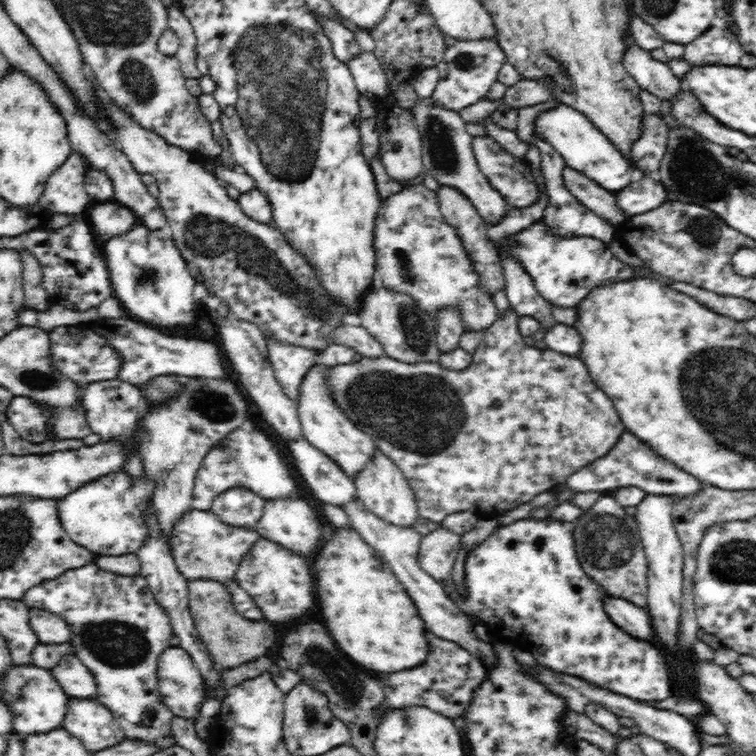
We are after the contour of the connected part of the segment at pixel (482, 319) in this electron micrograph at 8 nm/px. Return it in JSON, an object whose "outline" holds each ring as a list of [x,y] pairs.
{"outline":[[[422,183],[404,187],[397,194],[388,196],[380,206],[374,232],[375,272],[381,283],[387,284],[387,288],[395,288],[395,292],[406,292],[418,304],[418,309],[426,314],[432,313],[435,318],[436,313],[447,307],[458,309],[465,330],[486,330],[499,318],[493,295],[477,286],[476,271],[473,270],[472,262],[469,262],[468,254],[465,254],[465,249],[462,248],[461,239],[456,229],[450,226],[441,214],[437,192],[428,190]]]}

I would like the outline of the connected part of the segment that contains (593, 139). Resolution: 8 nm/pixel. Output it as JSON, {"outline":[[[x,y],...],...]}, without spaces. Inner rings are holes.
{"outline":[[[556,104],[555,107],[540,112],[535,118],[533,130],[562,155],[566,165],[585,175],[601,188],[615,193],[623,191],[632,183],[632,172],[635,169],[633,162],[627,160],[599,128],[575,108]]]}

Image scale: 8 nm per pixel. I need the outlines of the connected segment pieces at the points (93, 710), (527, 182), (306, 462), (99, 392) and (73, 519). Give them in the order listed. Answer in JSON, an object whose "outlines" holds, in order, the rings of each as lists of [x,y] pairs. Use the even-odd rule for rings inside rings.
{"outlines":[[[[70,698],[61,728],[72,732],[92,753],[124,742],[124,732],[108,708],[96,698]]],[[[488,135],[473,137],[472,146],[480,171],[487,177],[492,188],[503,196],[508,208],[522,209],[536,204],[539,199],[539,188],[527,162],[519,161],[510,155]]],[[[305,438],[288,440],[286,444],[298,476],[320,502],[343,508],[357,498],[354,479],[319,448]]],[[[118,378],[90,382],[81,388],[82,403],[91,432],[97,434],[102,442],[106,440],[126,441],[136,429],[138,418],[145,412],[145,402],[140,388]]],[[[123,469],[110,472],[92,482],[83,484],[74,492],[67,494],[58,500],[59,519],[64,530],[71,537],[72,542],[88,549],[96,557],[99,556],[122,556],[135,554],[148,536],[147,512],[151,508],[151,496],[155,490],[154,480],[145,476],[128,476]]]]}

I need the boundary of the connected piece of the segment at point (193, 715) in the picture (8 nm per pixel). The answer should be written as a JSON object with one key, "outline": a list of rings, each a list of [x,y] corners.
{"outline":[[[170,647],[160,656],[157,676],[158,692],[163,704],[171,709],[177,717],[194,721],[200,716],[200,708],[206,699],[205,682],[192,657],[182,647]]]}

